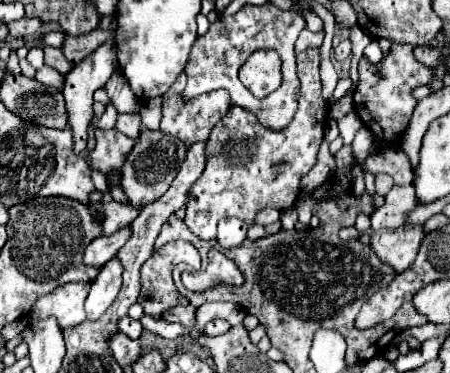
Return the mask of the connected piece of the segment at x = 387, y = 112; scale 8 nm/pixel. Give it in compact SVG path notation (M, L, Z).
M391 42L391 50L379 68L383 72L383 78L375 76L373 66L363 62L359 64L359 88L353 92L355 112L363 120L363 124L375 134L375 138L379 138L381 144L395 146L401 132L407 128L413 108L417 104L417 100L411 96L411 90L415 86L429 84L433 74L425 64L415 60L411 44L399 44L399 42Z

